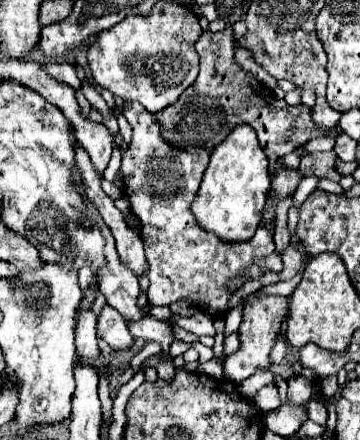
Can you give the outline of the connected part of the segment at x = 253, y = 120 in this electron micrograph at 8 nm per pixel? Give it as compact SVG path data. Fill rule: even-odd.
M230 27L218 33L202 33L196 43L196 51L200 55L200 75L196 83L190 85L174 105L160 111L160 125L164 127L162 133L178 133L178 147L184 151L212 151L222 137L244 123L258 133L262 149L270 149L280 157L292 153L296 147L304 147L310 139L338 133L336 127L314 129L312 113L306 105L290 107L286 101L276 99L260 81L256 81L250 71L244 71L234 59L234 31ZM176 113L184 117L182 125L178 125L174 117Z

